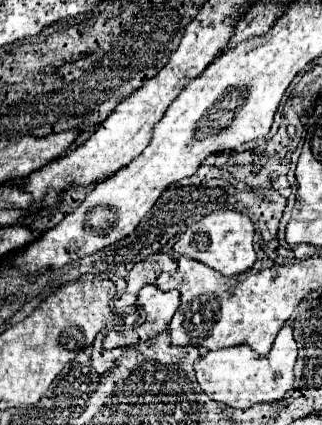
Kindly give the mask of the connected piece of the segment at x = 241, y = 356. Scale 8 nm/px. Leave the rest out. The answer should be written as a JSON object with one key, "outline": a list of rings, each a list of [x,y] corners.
{"outline":[[[284,325],[272,345],[272,351],[266,357],[258,357],[248,345],[236,345],[228,349],[208,351],[206,355],[198,357],[194,363],[196,379],[204,393],[210,399],[220,401],[230,407],[246,409],[256,403],[274,403],[284,397],[294,383],[294,363],[296,363],[296,341],[292,337],[292,327]]]}

